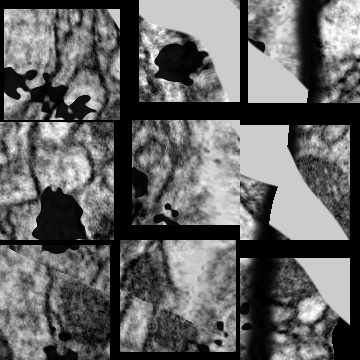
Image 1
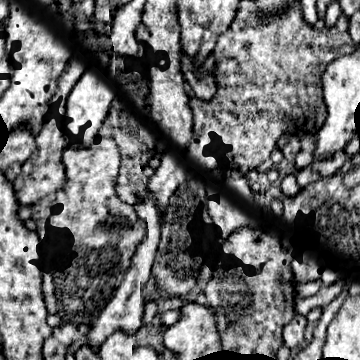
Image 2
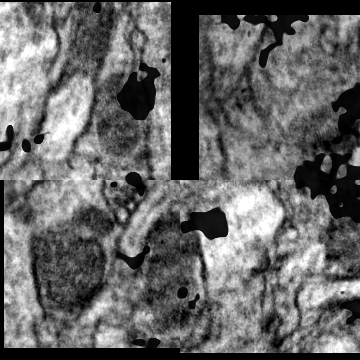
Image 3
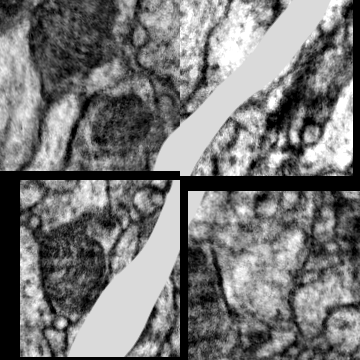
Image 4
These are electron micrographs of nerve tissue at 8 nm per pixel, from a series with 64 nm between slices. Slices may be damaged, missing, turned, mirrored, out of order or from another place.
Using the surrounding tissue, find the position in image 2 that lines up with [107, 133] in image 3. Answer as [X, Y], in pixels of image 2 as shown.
[128, 127]

